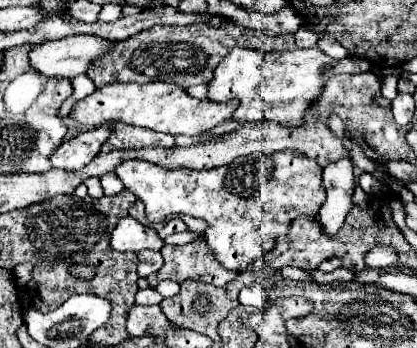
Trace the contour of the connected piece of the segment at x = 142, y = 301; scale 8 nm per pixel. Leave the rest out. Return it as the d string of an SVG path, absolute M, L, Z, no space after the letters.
M139 289L137 291L137 305L159 305L163 301L163 297L155 291L155 289Z

